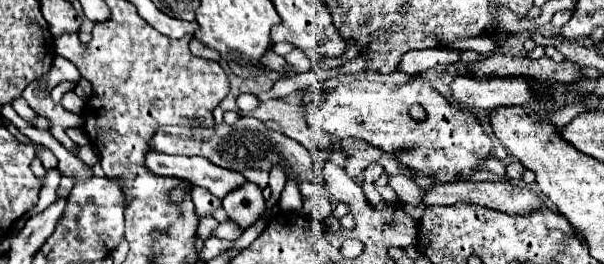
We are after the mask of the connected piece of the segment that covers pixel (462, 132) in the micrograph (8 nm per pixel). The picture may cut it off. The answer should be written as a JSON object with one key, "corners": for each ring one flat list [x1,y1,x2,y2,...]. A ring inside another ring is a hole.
{"corners":[[365,72,344,74,343,84,333,88,331,92,327,92,327,96,317,106,311,106,309,102,303,100,301,108,305,110,305,116,309,118,311,126,319,126,337,138,351,136,351,138,361,138,365,142,371,142,373,146,377,146,385,152,393,152,401,164,421,170,421,172,425,172,423,176,435,178,439,182,447,182,449,178,453,178,457,174,473,174,477,170,479,162,483,158,491,156,491,148,493,148,491,134,485,132,485,128,481,126,477,116,465,108,457,108,455,104,447,102,447,98,439,90,433,88,433,84,429,82,429,78,425,74,413,76,411,82,399,84,397,88,389,88,381,82,369,82],[413,104,421,104,427,110,427,120,413,122,409,118,409,106,413,106]]}

